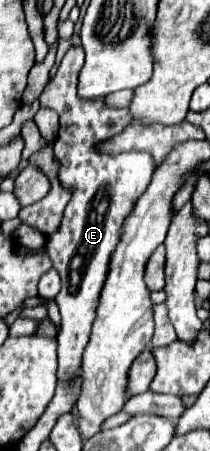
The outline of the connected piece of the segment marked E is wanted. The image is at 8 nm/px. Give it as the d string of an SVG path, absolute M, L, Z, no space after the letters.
M72 46L65 53L57 75L45 85L39 97L41 107L53 109L59 115L61 127L55 141L55 155L61 163L59 181L63 181L63 185L73 191L59 233L55 237L49 237L45 245L47 255L53 261L53 269L57 269L61 277L61 291L55 297L61 309L61 333L57 337L59 381L73 381L81 369L81 353L89 341L99 289L107 273L107 261L119 241L121 225L127 213L131 213L135 201L147 189L155 171L151 155L147 153L131 151L121 155L99 155L95 151L97 143L125 129L127 109L111 109L103 105L103 99L87 101L77 95L77 75L84 60L83 48Z

